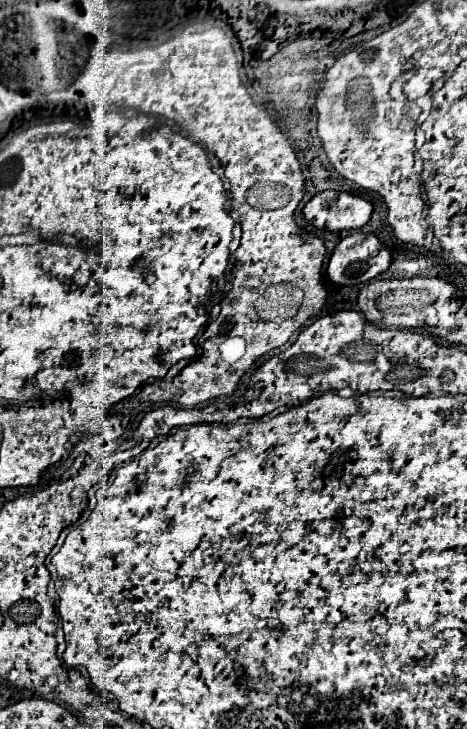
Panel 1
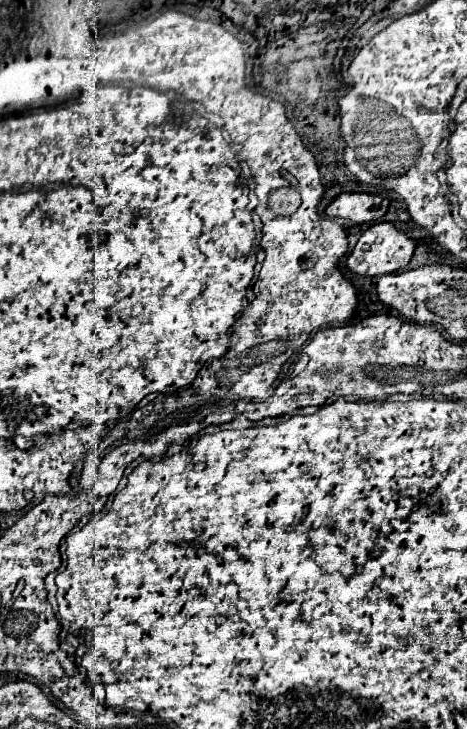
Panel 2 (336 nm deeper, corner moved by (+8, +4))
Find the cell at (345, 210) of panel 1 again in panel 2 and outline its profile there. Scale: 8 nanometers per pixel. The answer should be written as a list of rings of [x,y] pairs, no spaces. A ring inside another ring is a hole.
[[[341,193],[335,197],[325,213],[329,217],[343,217],[353,223],[371,223],[385,215],[389,201],[371,193]]]

